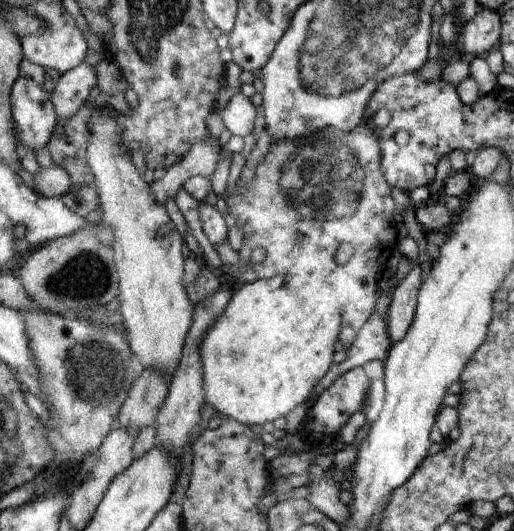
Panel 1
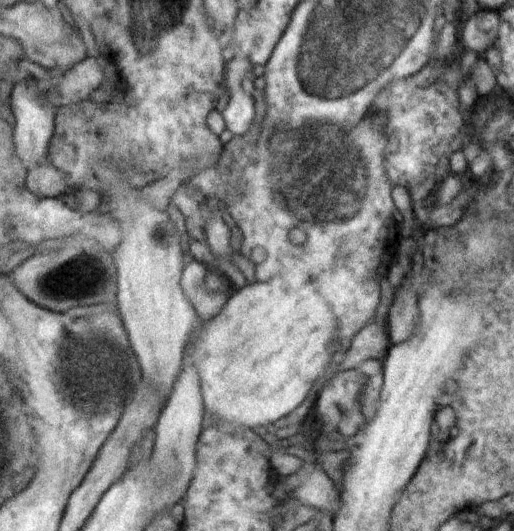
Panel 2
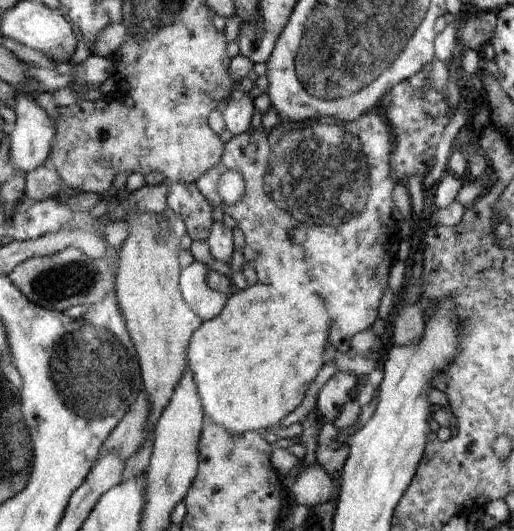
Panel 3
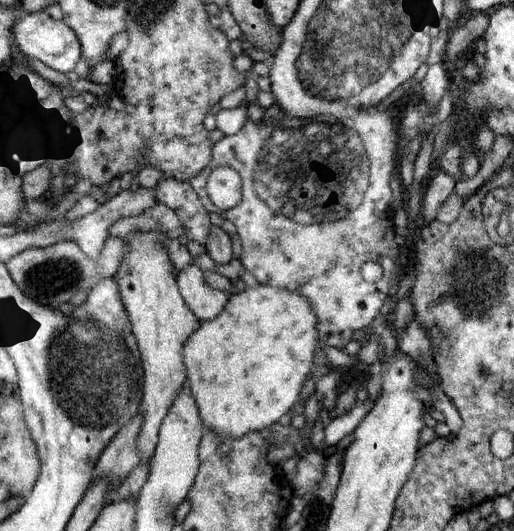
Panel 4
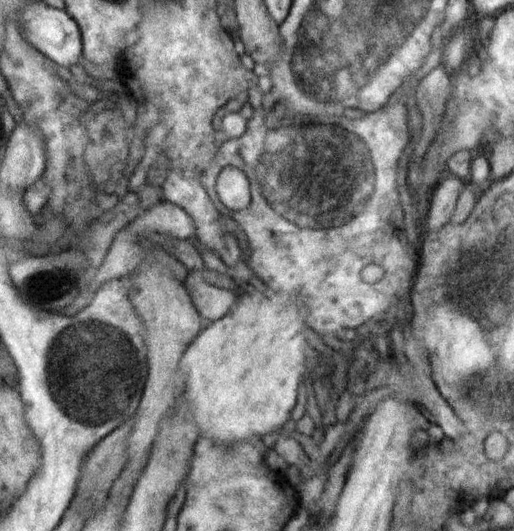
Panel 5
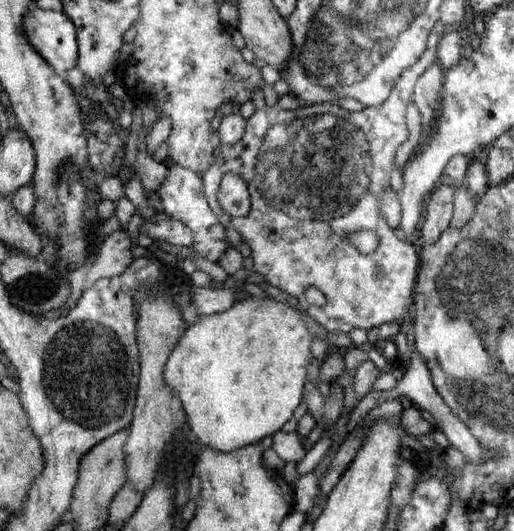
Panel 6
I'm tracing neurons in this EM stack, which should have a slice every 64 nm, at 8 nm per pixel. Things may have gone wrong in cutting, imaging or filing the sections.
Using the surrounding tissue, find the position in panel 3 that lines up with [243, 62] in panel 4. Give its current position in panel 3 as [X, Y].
[245, 60]

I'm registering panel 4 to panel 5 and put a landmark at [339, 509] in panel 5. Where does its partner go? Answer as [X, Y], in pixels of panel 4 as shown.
[336, 498]

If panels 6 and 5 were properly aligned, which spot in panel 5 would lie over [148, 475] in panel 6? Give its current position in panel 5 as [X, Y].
[142, 468]

